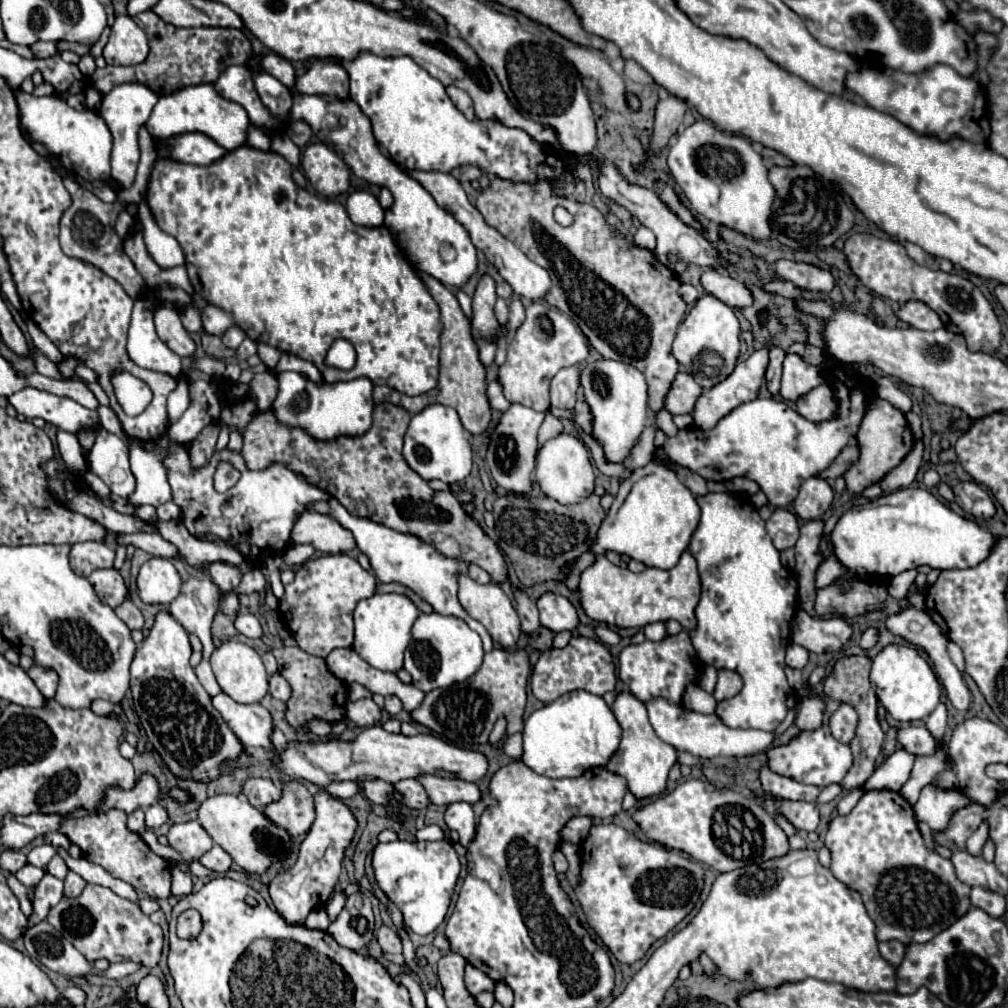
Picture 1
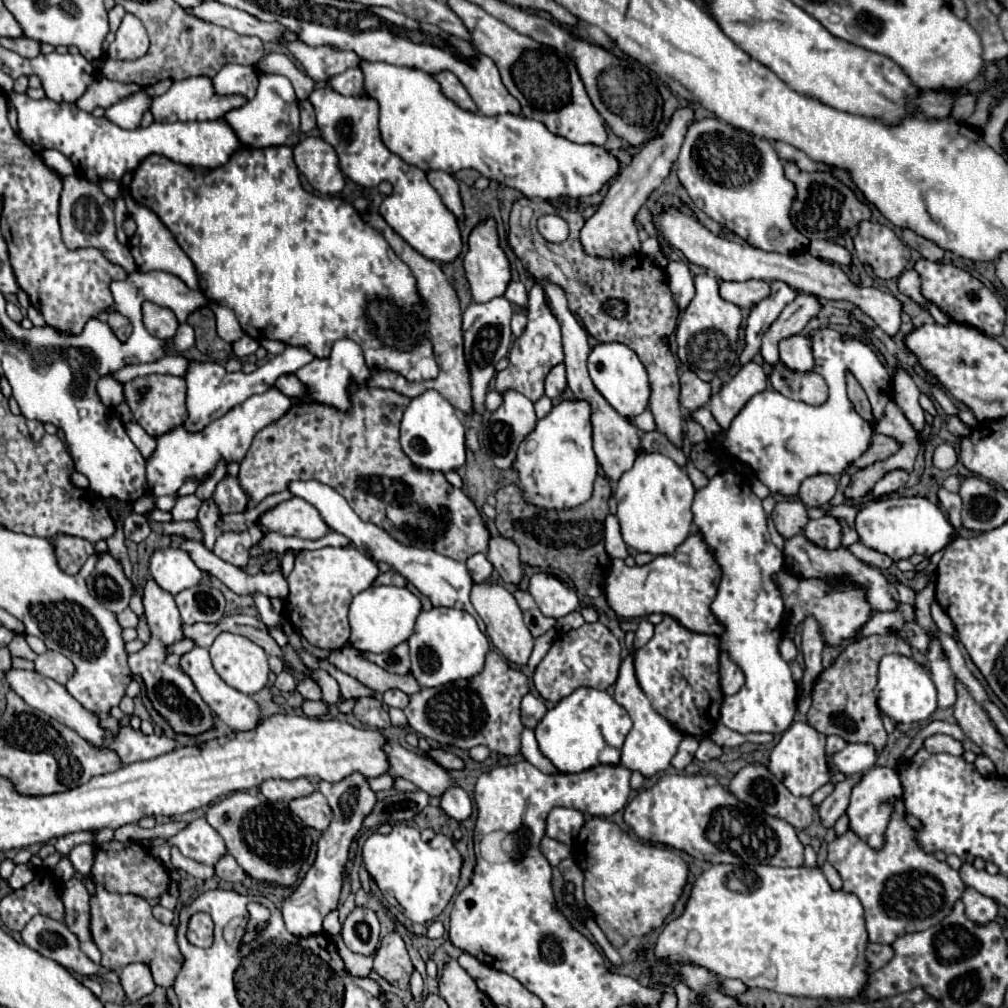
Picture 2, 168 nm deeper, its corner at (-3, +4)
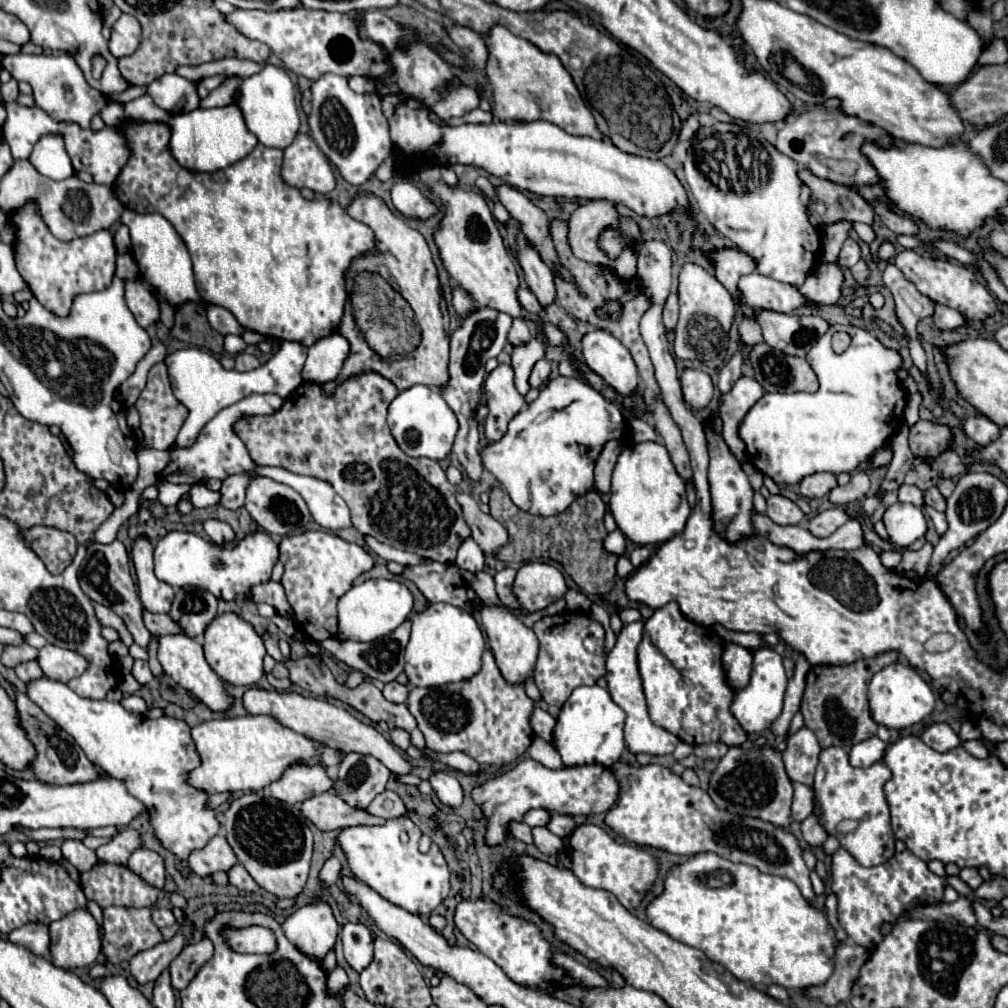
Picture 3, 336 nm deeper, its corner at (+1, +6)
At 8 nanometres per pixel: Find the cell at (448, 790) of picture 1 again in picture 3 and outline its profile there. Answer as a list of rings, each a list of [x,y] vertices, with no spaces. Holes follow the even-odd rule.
[[[249,689],[245,695],[243,695],[243,703],[247,707],[249,713],[257,715],[257,713],[267,713],[267,715],[273,715],[277,717],[283,725],[291,727],[293,731],[305,735],[305,737],[311,737],[311,739],[317,739],[325,745],[331,745],[335,749],[341,749],[345,753],[361,753],[361,755],[371,755],[375,759],[379,759],[391,773],[411,773],[413,767],[411,763],[397,751],[397,747],[387,741],[373,725],[367,725],[367,723],[361,723],[357,721],[351,713],[347,713],[345,709],[341,707],[335,707],[327,701],[321,701],[321,699],[313,699],[313,697],[301,697],[297,693],[275,693],[275,691],[263,691],[263,689]]]

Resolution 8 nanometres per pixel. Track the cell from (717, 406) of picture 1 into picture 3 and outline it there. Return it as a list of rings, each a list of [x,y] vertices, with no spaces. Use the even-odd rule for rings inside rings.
[[[739,377],[739,381],[719,397],[719,407],[717,415],[723,423],[723,439],[735,459],[743,465],[745,463],[745,445],[737,437],[739,423],[743,421],[745,413],[753,407],[755,401],[763,397],[763,387],[753,379],[753,377]]]

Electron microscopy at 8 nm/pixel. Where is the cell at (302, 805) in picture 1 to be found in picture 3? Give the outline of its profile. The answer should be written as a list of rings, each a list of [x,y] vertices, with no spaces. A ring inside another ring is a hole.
[[[331,791],[313,795],[311,799],[301,803],[301,813],[305,819],[309,819],[317,829],[321,831],[333,831],[333,829],[347,829],[357,825],[383,825],[385,819],[373,817],[365,813],[363,809],[355,811],[349,809],[339,797],[333,797]]]

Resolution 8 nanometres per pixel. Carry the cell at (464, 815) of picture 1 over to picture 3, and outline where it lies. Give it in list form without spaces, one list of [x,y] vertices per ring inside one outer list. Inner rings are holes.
[[[437,773],[429,777],[429,783],[433,787],[433,791],[437,793],[439,801],[451,809],[461,807],[463,803],[463,789],[459,785],[459,781],[447,773]]]

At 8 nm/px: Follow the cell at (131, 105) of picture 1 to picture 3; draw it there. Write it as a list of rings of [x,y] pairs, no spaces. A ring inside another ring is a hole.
[[[107,103],[99,115],[105,121],[105,125],[111,125],[111,127],[117,127],[125,121],[125,111],[123,111],[123,105],[119,103]]]

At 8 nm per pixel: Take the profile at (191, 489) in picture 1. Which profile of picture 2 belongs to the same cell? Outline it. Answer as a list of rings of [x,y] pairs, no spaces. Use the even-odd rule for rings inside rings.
[[[235,477],[223,479],[217,485],[213,499],[219,505],[221,513],[239,513],[239,511],[245,511],[245,505],[247,505],[247,495]]]

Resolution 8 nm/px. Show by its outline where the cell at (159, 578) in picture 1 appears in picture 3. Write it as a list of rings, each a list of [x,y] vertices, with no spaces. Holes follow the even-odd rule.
[[[171,531],[155,547],[155,575],[159,581],[169,583],[171,587],[195,585],[199,589],[213,593],[217,599],[233,601],[245,597],[249,587],[267,581],[277,559],[277,543],[263,531],[245,535],[241,541],[233,545],[233,549],[213,545],[197,533]]]

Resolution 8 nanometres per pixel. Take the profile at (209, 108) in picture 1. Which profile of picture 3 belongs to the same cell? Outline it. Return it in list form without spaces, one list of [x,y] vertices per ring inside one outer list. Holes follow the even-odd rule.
[[[169,73],[153,81],[147,87],[147,93],[153,97],[157,107],[165,109],[171,115],[189,113],[199,107],[199,95],[195,83],[175,73]]]

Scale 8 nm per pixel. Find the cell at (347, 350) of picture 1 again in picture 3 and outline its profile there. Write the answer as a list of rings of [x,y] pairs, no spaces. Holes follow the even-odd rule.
[[[333,333],[309,347],[309,357],[301,371],[303,381],[323,383],[341,373],[345,359],[349,357],[349,341],[341,333]]]

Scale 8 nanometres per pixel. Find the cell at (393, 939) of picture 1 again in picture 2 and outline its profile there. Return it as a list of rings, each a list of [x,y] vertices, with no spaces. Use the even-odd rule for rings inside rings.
[[[389,933],[381,939],[381,947],[377,949],[373,971],[385,979],[389,985],[397,989],[409,989],[409,977],[413,973],[413,963],[409,959],[405,941],[399,933]]]

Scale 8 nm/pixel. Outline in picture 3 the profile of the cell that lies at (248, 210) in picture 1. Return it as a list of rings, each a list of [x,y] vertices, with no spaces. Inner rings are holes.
[[[125,121],[121,129],[127,135],[131,157],[113,183],[113,191],[127,209],[137,213],[153,209],[175,227],[189,249],[195,281],[199,281],[199,295],[207,303],[229,309],[241,327],[249,331],[297,341],[305,347],[339,331],[347,303],[345,273],[353,259],[377,253],[375,235],[365,223],[349,217],[339,203],[329,201],[327,197],[307,201],[297,187],[287,185],[281,179],[281,149],[259,143],[247,157],[225,169],[193,173],[181,167],[167,147],[161,147],[161,131],[169,131],[167,125]]]

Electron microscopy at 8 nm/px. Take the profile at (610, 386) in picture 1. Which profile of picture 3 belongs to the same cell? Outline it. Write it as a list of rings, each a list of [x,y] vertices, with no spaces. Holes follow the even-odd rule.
[[[595,329],[583,337],[585,365],[595,371],[617,393],[631,397],[637,391],[639,375],[629,349],[611,333]]]

